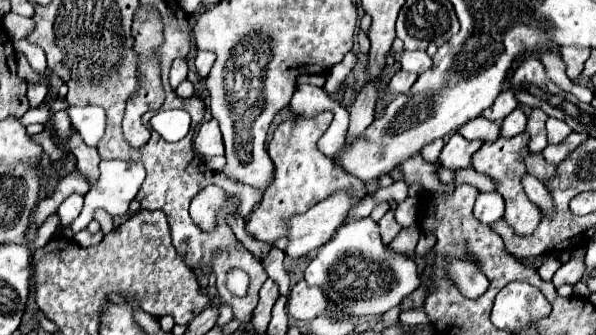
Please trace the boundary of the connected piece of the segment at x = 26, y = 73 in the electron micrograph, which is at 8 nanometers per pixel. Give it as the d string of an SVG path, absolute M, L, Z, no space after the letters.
M18 55L18 75L22 79L26 79L26 81L32 81L32 83L38 83L40 81L40 77L32 71L32 67L28 65L28 61L26 61L24 55Z

